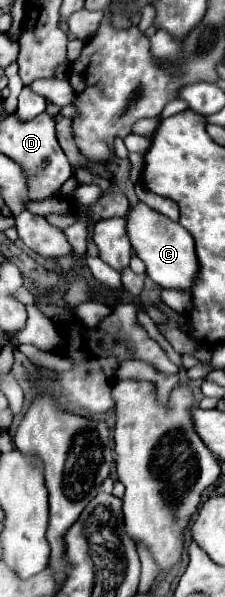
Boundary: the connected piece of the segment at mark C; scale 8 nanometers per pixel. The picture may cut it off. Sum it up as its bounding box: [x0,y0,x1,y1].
[126,201,198,289]

